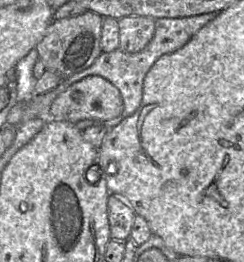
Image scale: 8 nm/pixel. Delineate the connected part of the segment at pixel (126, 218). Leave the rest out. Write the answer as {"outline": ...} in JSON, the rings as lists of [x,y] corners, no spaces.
{"outline":[[[109,193],[107,198],[107,214],[110,238],[126,241],[130,237],[131,228],[136,216],[132,207],[123,199]]]}

